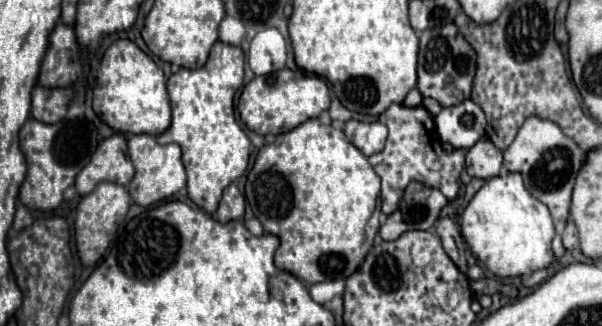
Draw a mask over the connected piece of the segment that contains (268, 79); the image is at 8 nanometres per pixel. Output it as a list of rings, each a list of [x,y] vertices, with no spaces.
[[[282,68],[266,76],[256,76],[244,86],[238,102],[242,122],[262,136],[288,132],[310,118],[318,118],[320,112],[328,110],[328,106],[330,94],[326,82],[315,74],[306,74],[302,70],[290,68]]]

